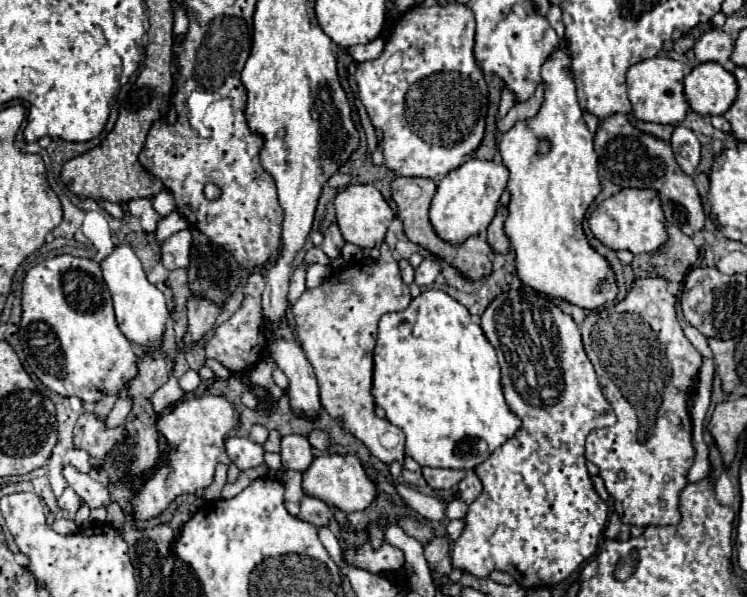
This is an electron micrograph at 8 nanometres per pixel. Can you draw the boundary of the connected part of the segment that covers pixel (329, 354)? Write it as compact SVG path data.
M383 243L379 247L379 251L381 251L381 255L377 261L373 261L369 265L365 265L365 263L349 265L349 267L333 273L319 287L305 289L303 295L297 299L297 303L291 307L291 313L295 319L295 329L297 329L299 341L303 345L303 351L313 365L313 371L315 371L315 377L319 383L319 397L321 397L323 409L331 417L341 419L345 429L351 435L355 435L355 439L365 443L365 447L371 451L373 457L377 457L385 465L391 465L393 461L401 463L405 459L405 451L403 451L405 435L399 427L393 427L387 419L377 417L373 411L373 407L375 407L373 395L371 395L373 347L377 343L377 323L379 323L381 315L391 313L391 311L403 311L409 305L411 295L409 295L409 287L401 281L397 261L393 259L387 243Z

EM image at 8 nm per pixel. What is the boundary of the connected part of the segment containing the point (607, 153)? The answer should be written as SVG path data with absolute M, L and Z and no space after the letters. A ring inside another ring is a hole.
M615 113L601 121L595 133L595 153L599 155L599 175L613 181L619 187L651 187L659 193L661 205L665 211L665 219L671 225L683 227L681 231L693 237L705 225L705 211L697 187L691 177L687 177L677 161L673 159L673 151L667 143L653 135L645 135L637 131L623 113Z

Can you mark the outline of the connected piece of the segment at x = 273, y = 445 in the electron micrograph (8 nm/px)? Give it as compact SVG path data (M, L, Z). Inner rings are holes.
M271 429L269 431L269 437L267 437L267 441L265 441L265 451L269 451L269 453L279 453L279 449L281 449L281 433L279 431L275 431L275 429Z

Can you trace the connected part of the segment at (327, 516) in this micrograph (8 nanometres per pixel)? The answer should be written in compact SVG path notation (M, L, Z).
M305 495L303 501L301 501L301 515L299 517L313 523L313 525L317 525L317 527L327 527L329 521L333 519L333 511L321 499Z

